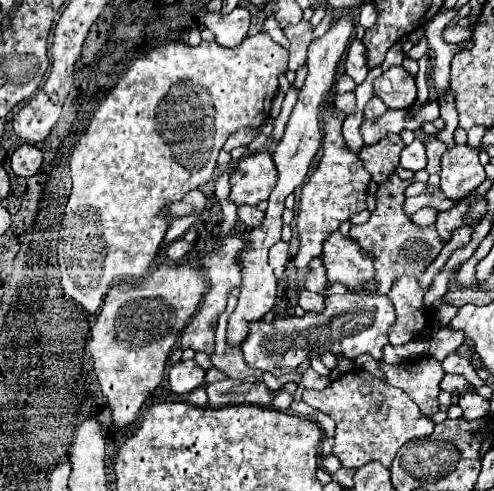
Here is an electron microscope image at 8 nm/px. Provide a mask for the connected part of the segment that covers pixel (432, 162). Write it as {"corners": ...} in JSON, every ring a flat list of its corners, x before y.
{"corners":[[432,137,432,139,428,139,428,141,424,143,424,147,426,147,426,153,428,153,426,171,428,171,430,175,432,175,432,173,438,173,438,171,440,171,440,157,444,155,446,145,444,145,440,139]]}

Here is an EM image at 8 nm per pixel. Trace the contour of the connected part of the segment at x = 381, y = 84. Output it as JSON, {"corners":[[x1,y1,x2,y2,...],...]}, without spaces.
{"corners":[[390,67,374,79,374,95,382,99,388,109,406,109,416,101,416,81,404,67]]}

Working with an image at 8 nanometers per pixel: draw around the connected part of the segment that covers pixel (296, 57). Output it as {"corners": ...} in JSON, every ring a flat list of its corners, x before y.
{"corners":[[302,21,298,25,286,27,284,33,290,39,288,69,298,69,300,65,306,63,306,51,308,51,308,45,312,41,312,27,308,21]]}

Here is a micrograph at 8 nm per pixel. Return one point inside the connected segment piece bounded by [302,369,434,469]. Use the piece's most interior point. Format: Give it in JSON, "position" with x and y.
{"position":[373,420]}

